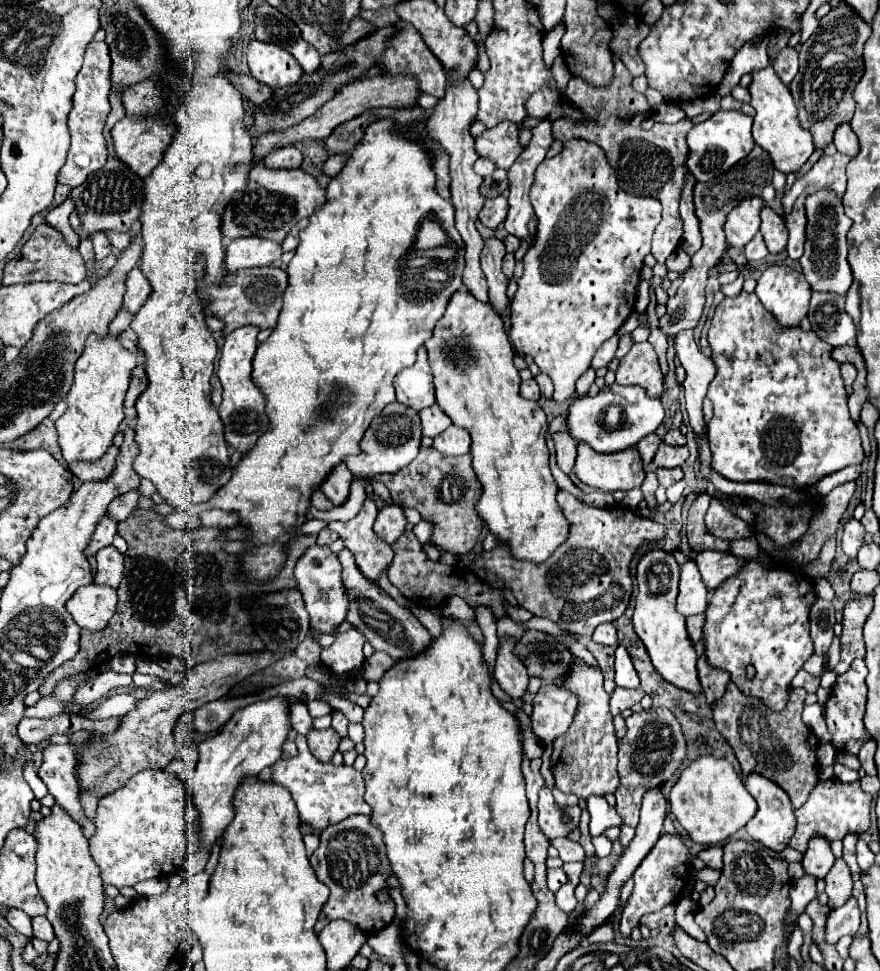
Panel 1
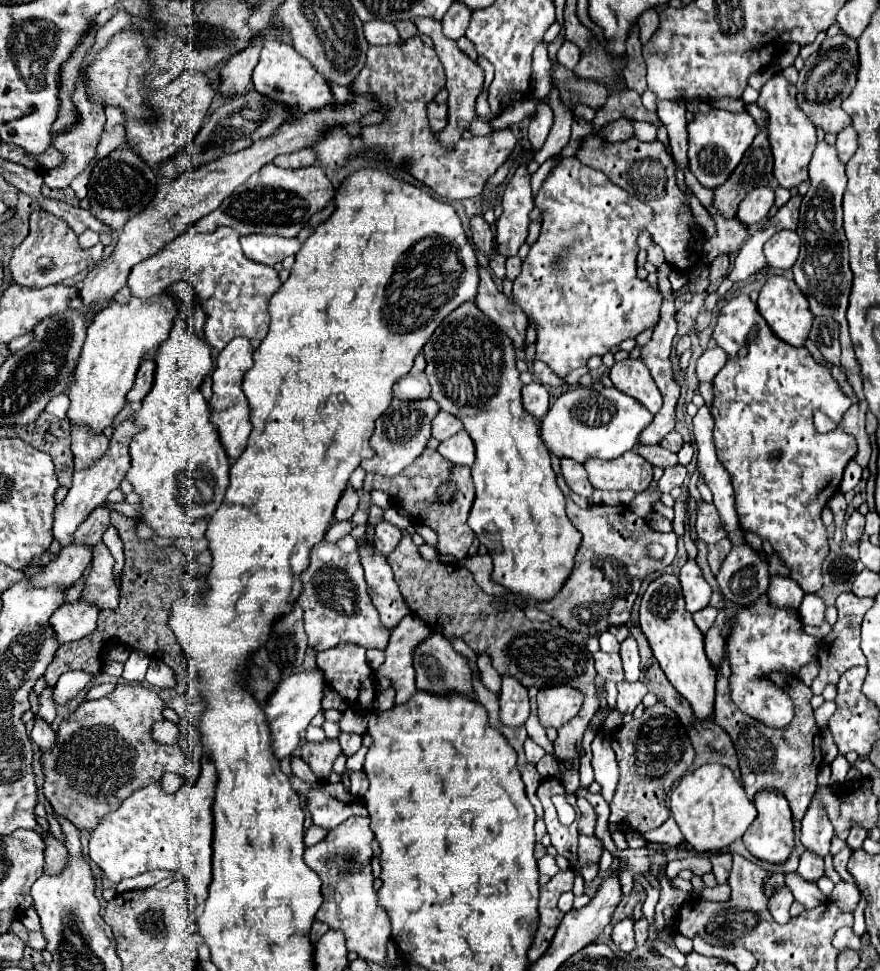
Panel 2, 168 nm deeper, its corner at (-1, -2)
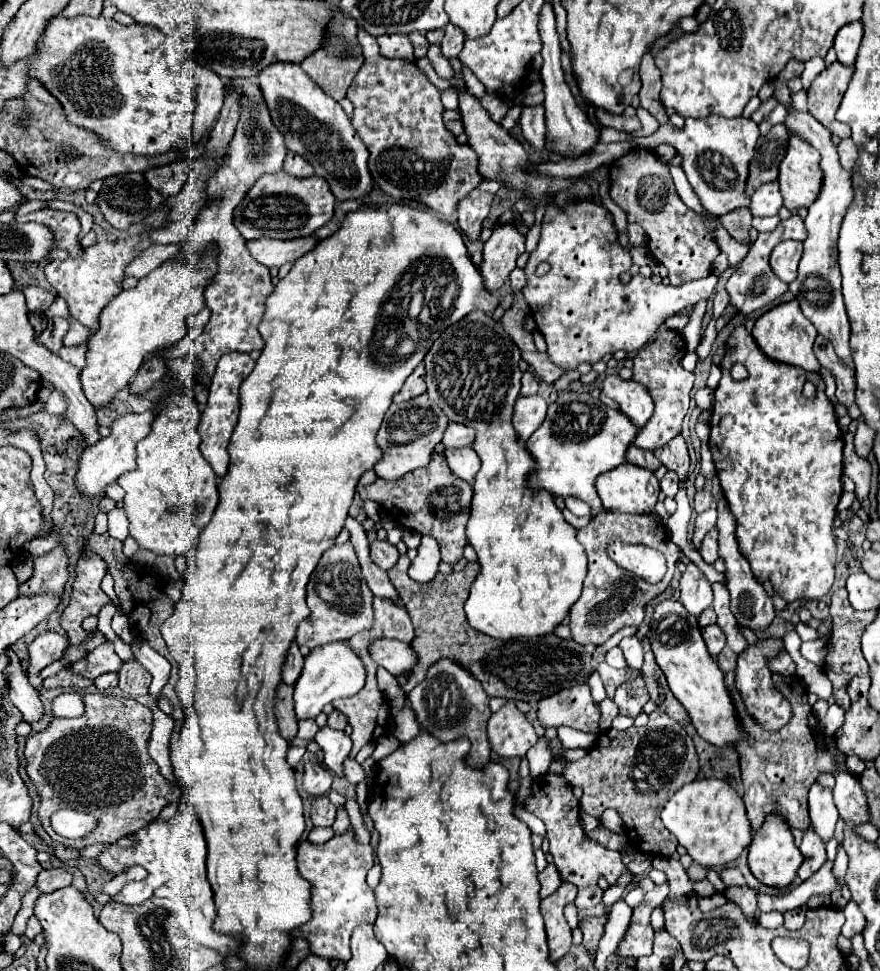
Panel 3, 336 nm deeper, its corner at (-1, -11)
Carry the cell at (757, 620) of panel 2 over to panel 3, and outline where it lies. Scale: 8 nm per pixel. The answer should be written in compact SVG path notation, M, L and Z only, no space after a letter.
M765 639L759 645L751 645L743 655L739 655L739 661L737 661L737 689L741 691L741 697L743 697L749 713L767 731L779 731L791 719L791 705L775 689L775 685L771 681L771 671L767 667L767 661L771 657L775 657L781 649L783 649L781 639Z

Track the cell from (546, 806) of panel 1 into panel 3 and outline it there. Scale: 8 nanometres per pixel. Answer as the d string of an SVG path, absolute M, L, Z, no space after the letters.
M553 773L535 777L531 783L531 795L525 801L525 809L537 815L545 823L545 829L549 835L549 853L553 855L553 863L559 871L559 877L563 881L573 883L579 889L575 899L577 909L589 909L601 903L601 897L603 897L603 891L597 885L597 879L605 877L613 885L617 877L625 871L625 865L617 851L605 849L597 841L589 839L583 829L579 829L579 813L573 805L579 805L579 801L575 799L571 785L565 781L563 775L553 775Z

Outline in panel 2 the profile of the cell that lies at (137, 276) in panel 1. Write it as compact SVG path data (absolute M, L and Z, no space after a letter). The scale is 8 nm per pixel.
M217 228L211 234L183 232L157 256L133 266L129 274L131 296L151 298L177 280L187 280L199 294L199 304L207 314L205 338L217 350L223 350L237 336L263 340L269 330L269 300L283 286L275 268L243 256L239 234L233 228Z

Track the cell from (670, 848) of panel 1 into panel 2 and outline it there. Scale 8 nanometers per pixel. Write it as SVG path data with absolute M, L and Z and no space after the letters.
M625 918L619 924L615 924L613 928L613 942L623 950L623 952L631 952L635 948L635 920L633 918Z

